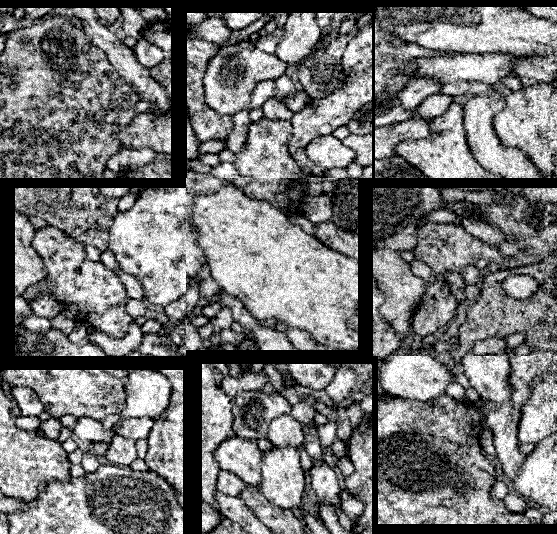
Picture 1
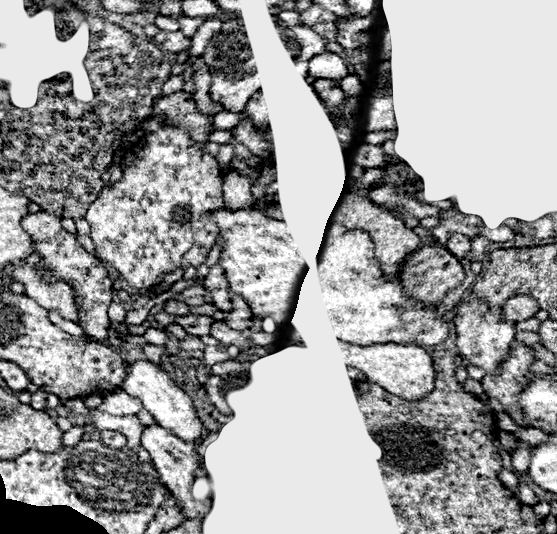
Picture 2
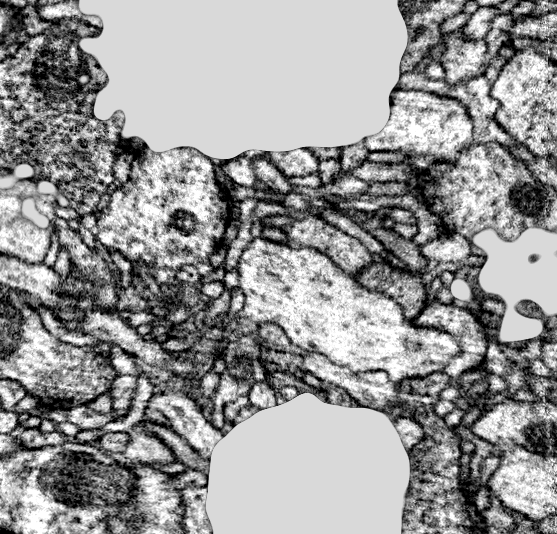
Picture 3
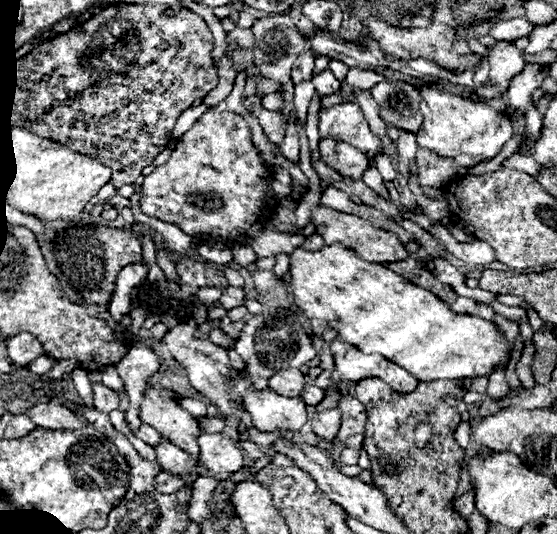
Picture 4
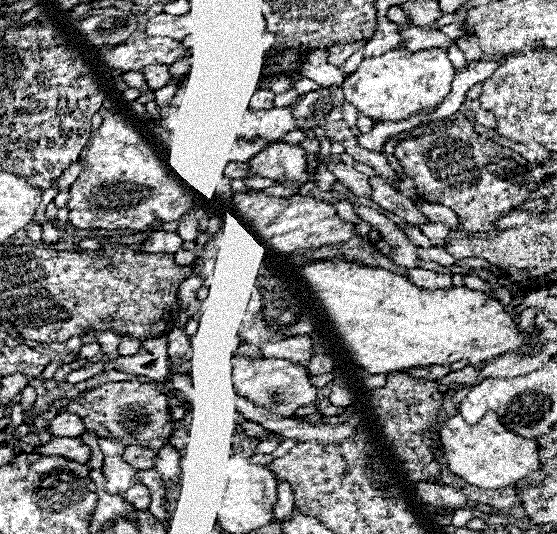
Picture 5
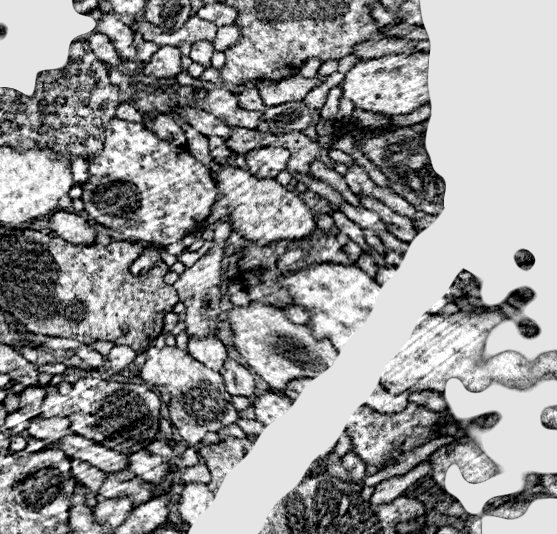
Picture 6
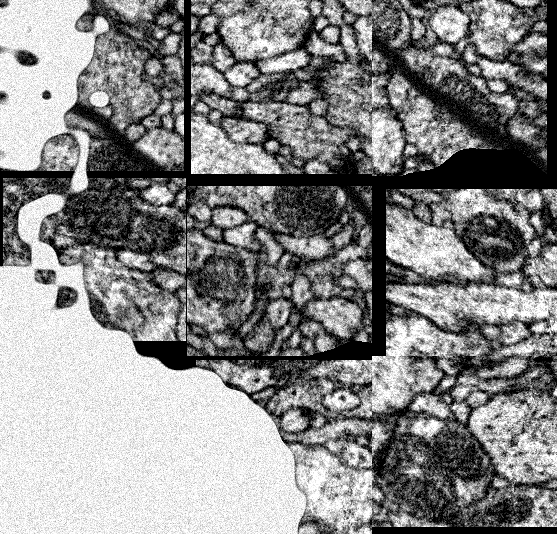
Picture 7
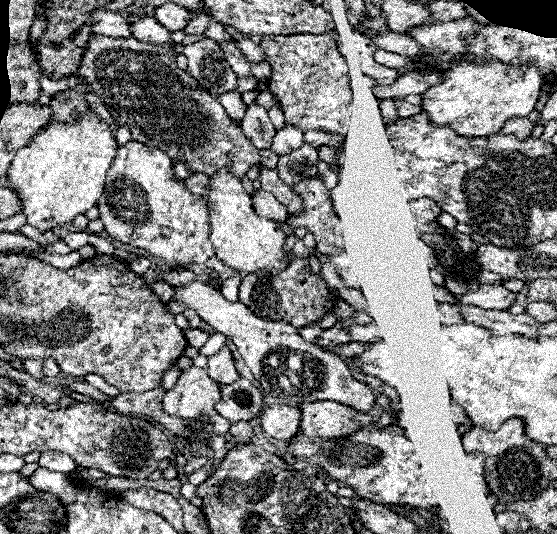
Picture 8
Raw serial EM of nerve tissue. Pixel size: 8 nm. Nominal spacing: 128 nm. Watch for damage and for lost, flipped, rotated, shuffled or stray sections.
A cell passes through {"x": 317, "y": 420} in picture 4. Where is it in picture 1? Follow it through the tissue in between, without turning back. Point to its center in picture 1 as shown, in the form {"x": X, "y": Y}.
{"x": 324, "y": 482}

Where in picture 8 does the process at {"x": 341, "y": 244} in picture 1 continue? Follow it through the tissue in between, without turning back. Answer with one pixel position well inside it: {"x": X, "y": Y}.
{"x": 238, "y": 237}

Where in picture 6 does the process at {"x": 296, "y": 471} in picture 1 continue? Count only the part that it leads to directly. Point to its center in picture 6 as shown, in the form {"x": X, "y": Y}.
{"x": 199, "y": 399}

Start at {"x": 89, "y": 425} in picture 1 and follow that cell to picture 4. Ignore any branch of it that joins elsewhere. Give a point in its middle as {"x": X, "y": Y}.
{"x": 174, "y": 460}

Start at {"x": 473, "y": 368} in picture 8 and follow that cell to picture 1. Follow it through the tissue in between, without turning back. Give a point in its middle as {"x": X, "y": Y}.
{"x": 277, "y": 272}

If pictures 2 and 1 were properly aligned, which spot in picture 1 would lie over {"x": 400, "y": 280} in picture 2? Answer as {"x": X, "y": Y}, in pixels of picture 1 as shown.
{"x": 396, "y": 306}

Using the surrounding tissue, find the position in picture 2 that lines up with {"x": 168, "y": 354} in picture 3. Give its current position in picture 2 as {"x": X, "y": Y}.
{"x": 154, "y": 354}

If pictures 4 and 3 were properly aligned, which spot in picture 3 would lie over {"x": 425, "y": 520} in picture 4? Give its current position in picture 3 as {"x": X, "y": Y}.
{"x": 417, "y": 514}

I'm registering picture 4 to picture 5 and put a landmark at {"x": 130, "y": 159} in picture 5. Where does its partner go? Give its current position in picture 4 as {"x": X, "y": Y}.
{"x": 200, "y": 161}

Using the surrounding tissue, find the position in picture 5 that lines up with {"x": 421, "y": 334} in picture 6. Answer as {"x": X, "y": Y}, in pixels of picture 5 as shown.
{"x": 396, "y": 307}

